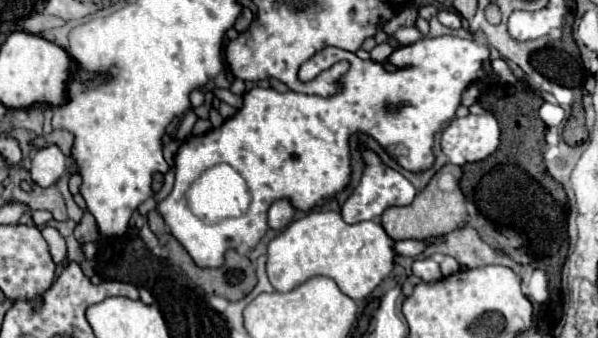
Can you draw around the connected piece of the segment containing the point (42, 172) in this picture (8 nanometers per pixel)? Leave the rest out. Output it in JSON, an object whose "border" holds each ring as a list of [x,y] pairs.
{"border":[[[46,145],[38,149],[32,157],[30,175],[40,187],[54,185],[66,173],[66,155],[58,145]]]}

